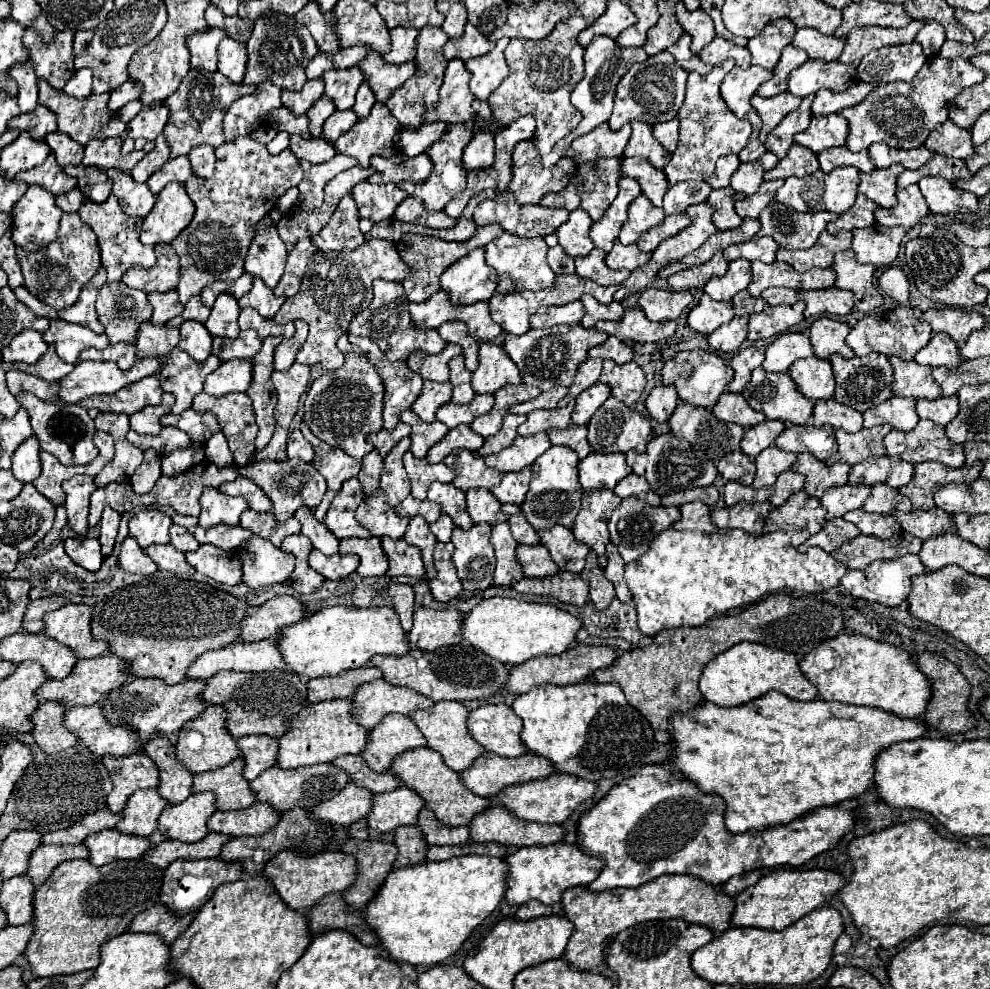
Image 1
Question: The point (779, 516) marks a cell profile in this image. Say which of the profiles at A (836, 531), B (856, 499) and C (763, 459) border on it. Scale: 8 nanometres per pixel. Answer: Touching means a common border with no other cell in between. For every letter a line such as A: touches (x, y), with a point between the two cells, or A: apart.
A: touches (812, 535)
B: touches (823, 508)
C: apart

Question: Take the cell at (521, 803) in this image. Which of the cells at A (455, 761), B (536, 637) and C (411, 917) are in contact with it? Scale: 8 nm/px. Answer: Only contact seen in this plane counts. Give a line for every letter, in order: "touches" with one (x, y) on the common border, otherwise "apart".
A: apart
B: apart
C: apart

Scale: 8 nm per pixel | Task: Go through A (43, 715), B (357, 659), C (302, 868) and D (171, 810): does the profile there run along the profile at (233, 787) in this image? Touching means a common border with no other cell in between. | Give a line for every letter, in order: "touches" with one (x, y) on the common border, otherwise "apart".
A: apart
B: apart
C: apart
D: touches (213, 793)

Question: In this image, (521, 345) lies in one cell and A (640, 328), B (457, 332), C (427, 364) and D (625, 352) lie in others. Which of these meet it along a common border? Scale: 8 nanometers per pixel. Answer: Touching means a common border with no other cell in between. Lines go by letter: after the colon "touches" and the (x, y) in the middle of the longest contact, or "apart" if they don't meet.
A: touches (601, 331)
B: apart
C: apart
D: touches (595, 346)

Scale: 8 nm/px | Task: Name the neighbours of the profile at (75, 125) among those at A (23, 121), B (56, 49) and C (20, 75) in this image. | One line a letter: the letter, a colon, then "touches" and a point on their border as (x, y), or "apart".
A: touches (51, 111)
B: touches (50, 84)
C: touches (38, 91)

